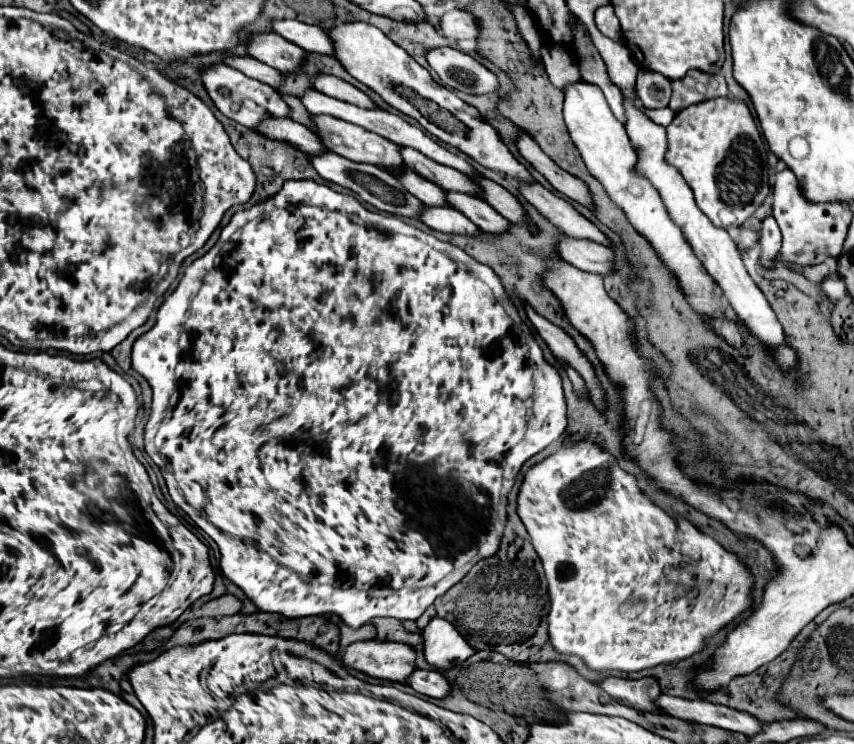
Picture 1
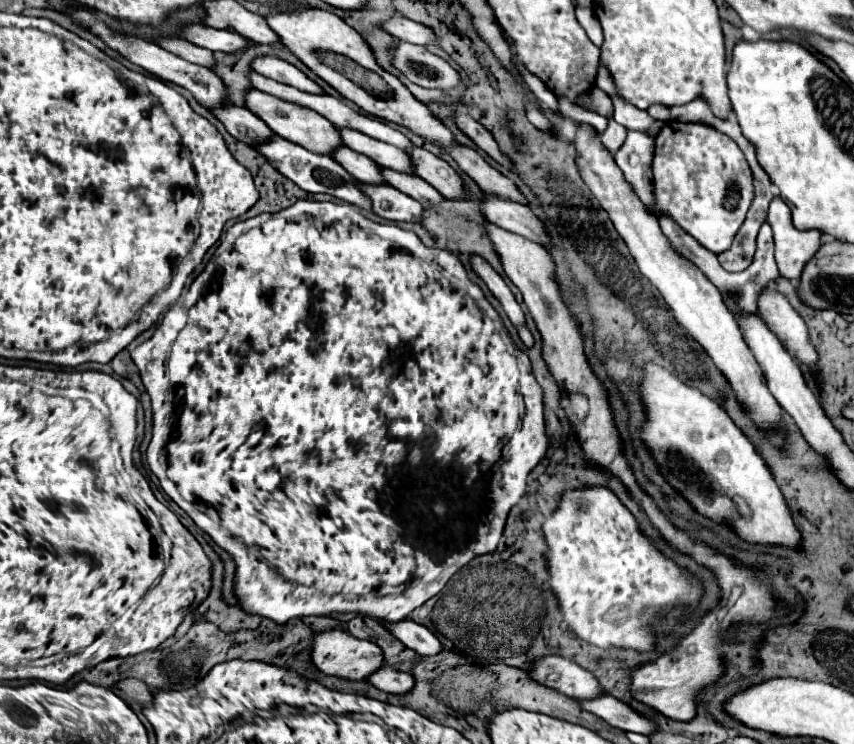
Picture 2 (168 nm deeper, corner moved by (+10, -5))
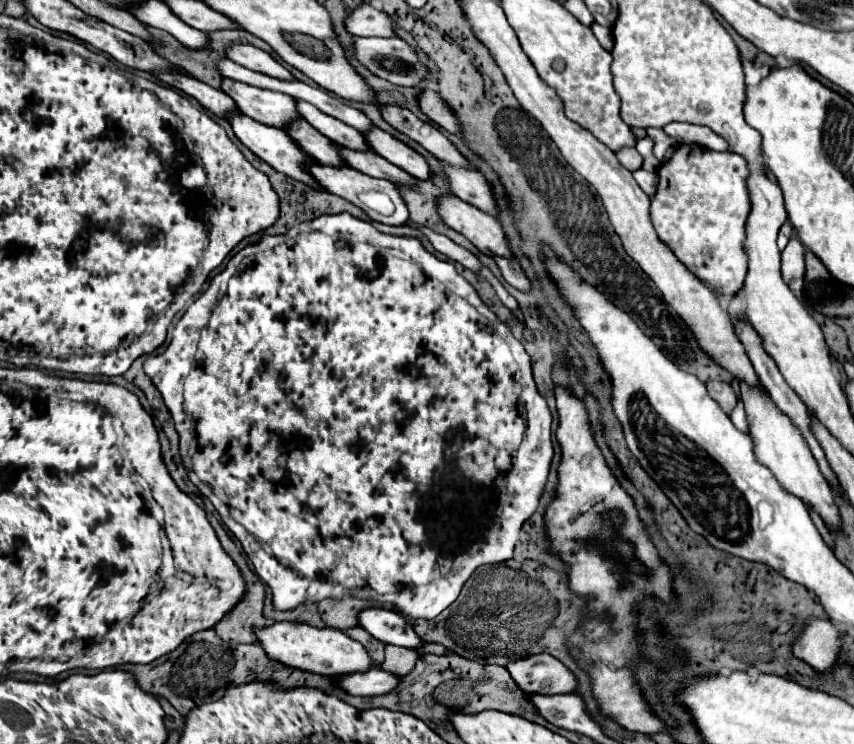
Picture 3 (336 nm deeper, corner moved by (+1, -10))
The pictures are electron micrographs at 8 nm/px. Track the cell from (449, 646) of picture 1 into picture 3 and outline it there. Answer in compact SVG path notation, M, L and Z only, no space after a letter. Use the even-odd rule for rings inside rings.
M365 609L359 615L359 625L367 629L375 639L389 645L399 645L407 649L421 649L425 645L425 641L415 633L413 625L407 623L403 615L391 609Z

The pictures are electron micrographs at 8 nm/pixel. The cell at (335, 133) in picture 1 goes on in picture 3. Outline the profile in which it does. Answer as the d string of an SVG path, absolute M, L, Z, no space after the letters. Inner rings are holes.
M223 79L223 91L235 99L239 111L269 127L287 127L297 119L303 119L297 111L297 101L289 95L251 87L233 79Z

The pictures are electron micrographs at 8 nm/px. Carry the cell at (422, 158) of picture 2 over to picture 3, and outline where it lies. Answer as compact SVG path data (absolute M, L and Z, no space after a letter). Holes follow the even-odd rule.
M373 127L369 133L365 133L365 139L369 141L371 149L377 155L385 157L393 165L405 169L407 173L415 175L417 179L431 179L431 169L427 165L427 159L421 153L417 153L415 149L411 149L409 145L405 145L403 141L381 131L379 127Z

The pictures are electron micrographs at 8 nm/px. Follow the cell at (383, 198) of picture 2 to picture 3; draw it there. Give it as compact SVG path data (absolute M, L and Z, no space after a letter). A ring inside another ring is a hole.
M313 165L311 175L321 183L321 187L325 191L335 193L335 195L347 199L349 203L361 207L373 221L387 223L387 225L403 225L405 221L409 221L407 205L403 203L403 197L399 195L399 189L385 179L375 179L375 177L369 177L369 175L363 175L361 171L355 171L351 167L335 169L335 167L327 167L327 165ZM367 189L387 193L391 197L393 205L395 205L395 213L393 215L379 215L379 213L367 209L359 199L359 195Z

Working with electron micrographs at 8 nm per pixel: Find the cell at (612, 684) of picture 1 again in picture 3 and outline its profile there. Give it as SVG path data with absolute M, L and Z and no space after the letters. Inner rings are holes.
M531 655L507 665L515 683L529 695L575 693L577 677L553 655Z

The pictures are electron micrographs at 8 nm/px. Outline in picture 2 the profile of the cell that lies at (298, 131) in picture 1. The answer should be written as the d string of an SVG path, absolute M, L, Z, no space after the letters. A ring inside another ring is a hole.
M222 104L218 110L212 110L212 114L224 124L224 128L238 138L244 144L254 144L254 142L262 142L262 138L270 138L270 134L274 134L270 128L266 128L266 124L262 120L258 120L258 116L250 114L250 110L246 108L238 108L234 104L226 106Z

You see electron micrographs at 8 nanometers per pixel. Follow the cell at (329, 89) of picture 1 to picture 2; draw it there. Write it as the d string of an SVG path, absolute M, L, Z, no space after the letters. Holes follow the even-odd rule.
M258 56L252 60L250 68L266 78L272 78L276 82L284 82L284 84L290 84L298 90L306 90L306 92L312 92L312 94L322 94L322 88L312 82L308 76L304 76L296 66L276 58L276 56Z

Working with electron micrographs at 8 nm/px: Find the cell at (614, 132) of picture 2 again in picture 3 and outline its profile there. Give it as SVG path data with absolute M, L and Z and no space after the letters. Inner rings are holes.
M627 147L627 149L623 149L623 151L617 151L615 155L617 155L617 159L619 159L629 171L639 169L641 163L643 163L643 157L637 153L635 147Z

